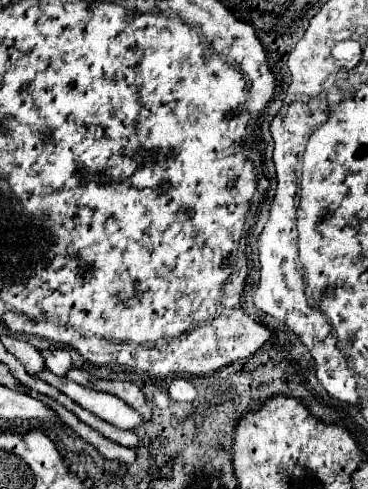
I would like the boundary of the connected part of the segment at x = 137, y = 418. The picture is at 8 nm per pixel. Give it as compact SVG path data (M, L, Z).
M50 371L38 373L36 377L44 379L52 387L56 387L64 395L68 395L72 401L76 401L78 405L82 405L90 413L98 415L100 419L112 423L114 427L132 429L134 431L134 429L144 425L142 415L136 409L132 409L130 405L126 405L122 399L114 397L114 395L108 395L108 393L102 393L102 391L94 391L94 389L84 389L82 385L70 381L68 377L58 377L58 375L50 373Z

